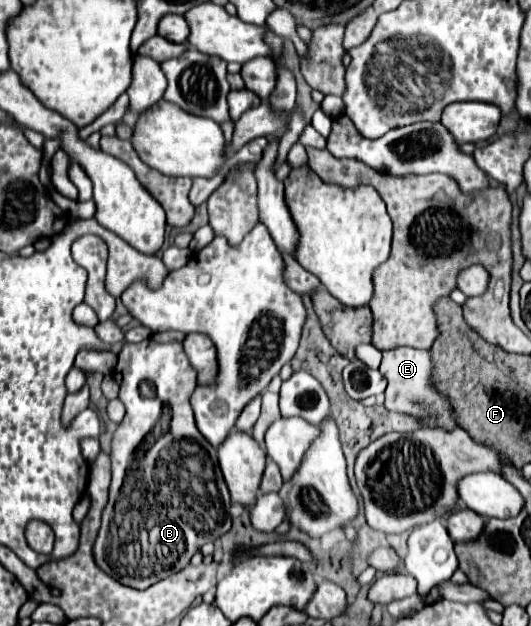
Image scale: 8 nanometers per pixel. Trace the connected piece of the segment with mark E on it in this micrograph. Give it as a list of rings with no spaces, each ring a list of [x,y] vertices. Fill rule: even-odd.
[[[395,347],[389,351],[383,351],[383,361],[379,371],[385,375],[387,389],[385,389],[385,407],[389,411],[399,411],[399,413],[409,413],[419,419],[423,419],[431,427],[443,427],[447,431],[455,429],[455,419],[451,413],[451,405],[445,397],[441,397],[435,387],[429,383],[431,377],[431,353],[423,349],[413,349],[413,347]]]

